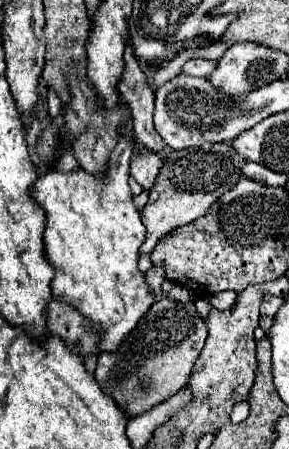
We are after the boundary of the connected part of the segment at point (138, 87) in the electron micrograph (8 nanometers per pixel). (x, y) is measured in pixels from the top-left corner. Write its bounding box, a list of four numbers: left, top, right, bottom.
[117,45,165,153]

